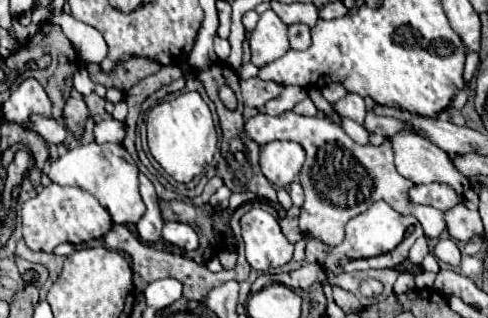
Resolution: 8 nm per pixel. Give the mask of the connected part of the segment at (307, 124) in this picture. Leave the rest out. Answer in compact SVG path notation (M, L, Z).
M294 111L282 113L282 115L266 115L258 113L250 121L246 121L244 131L250 139L254 139L260 145L266 145L274 139L288 139L298 141L306 151L306 163L310 169L302 169L300 173L300 185L304 187L306 201L302 205L300 213L300 229L308 237L316 237L324 241L326 245L338 245L344 241L344 225L348 219L364 213L374 201L384 199L394 211L400 215L414 215L426 237L438 239L440 233L446 229L444 213L434 207L416 205L410 201L408 191L414 187L410 179L404 179L396 167L394 167L394 151L390 139L386 139L382 145L358 145L352 141L338 123L324 115L316 117L302 117Z

